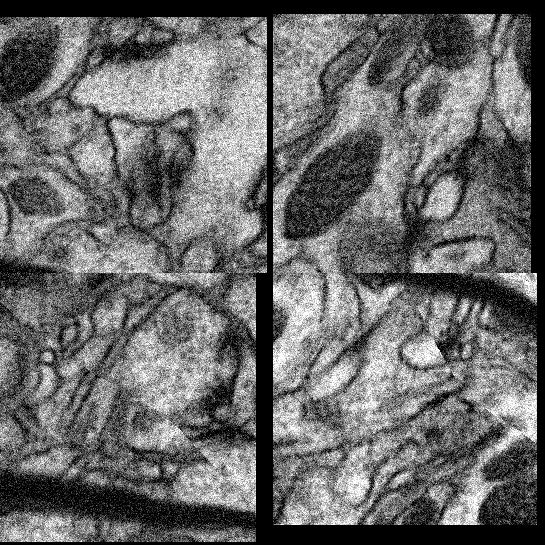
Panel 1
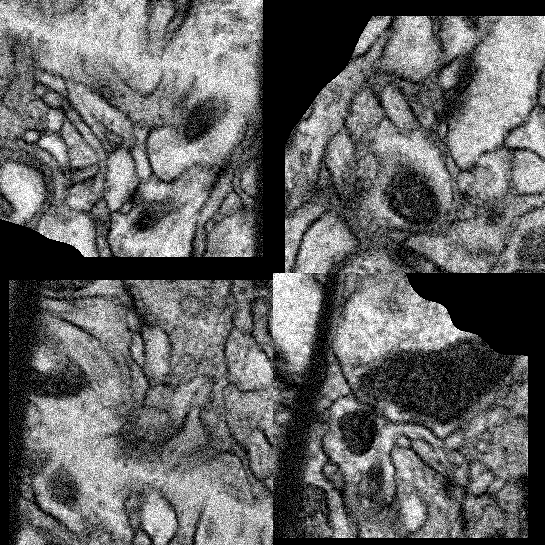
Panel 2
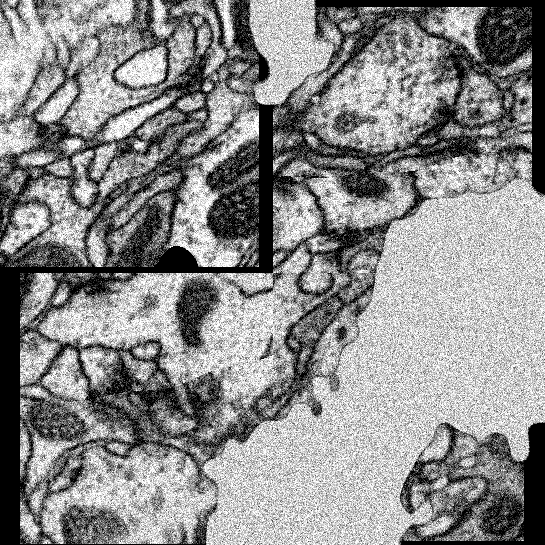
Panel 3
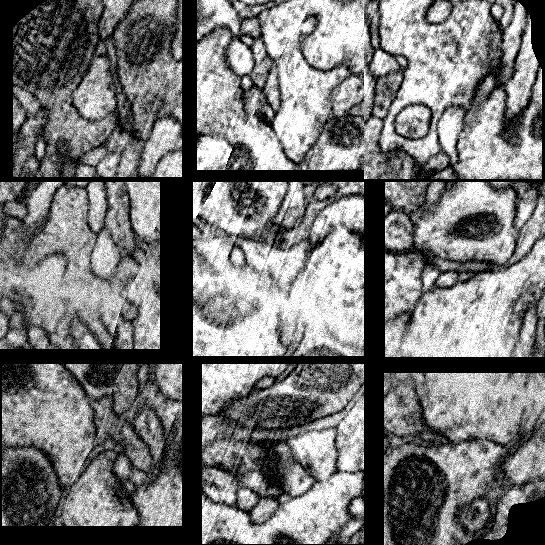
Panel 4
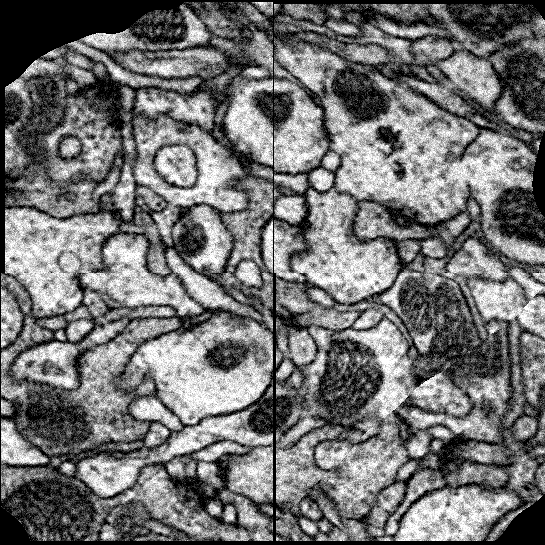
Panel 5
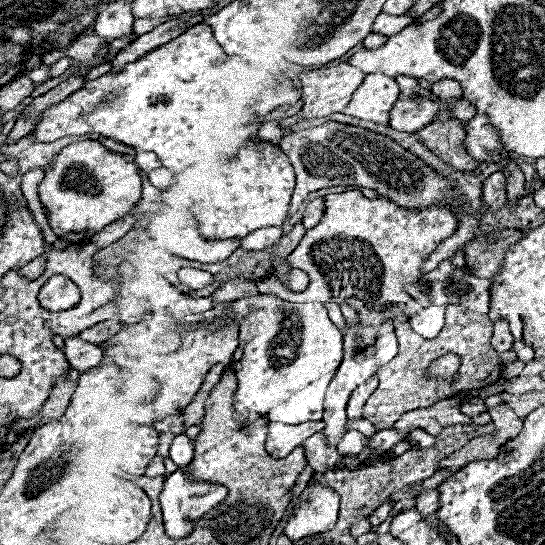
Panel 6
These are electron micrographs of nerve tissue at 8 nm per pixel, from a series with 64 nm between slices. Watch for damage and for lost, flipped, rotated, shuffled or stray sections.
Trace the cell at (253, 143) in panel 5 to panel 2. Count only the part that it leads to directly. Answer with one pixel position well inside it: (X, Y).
(216, 119)

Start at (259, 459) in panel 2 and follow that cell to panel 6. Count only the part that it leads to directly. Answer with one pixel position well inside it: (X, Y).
(316, 511)

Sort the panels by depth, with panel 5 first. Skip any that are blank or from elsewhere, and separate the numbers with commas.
5, 6, 4, 3, 1, 2

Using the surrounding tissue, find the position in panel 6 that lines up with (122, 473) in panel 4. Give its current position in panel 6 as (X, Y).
(540, 180)

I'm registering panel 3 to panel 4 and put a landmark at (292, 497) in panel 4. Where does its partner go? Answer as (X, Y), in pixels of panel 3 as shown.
(109, 345)

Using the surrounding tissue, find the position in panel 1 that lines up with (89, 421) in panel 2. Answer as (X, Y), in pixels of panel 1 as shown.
(510, 109)

